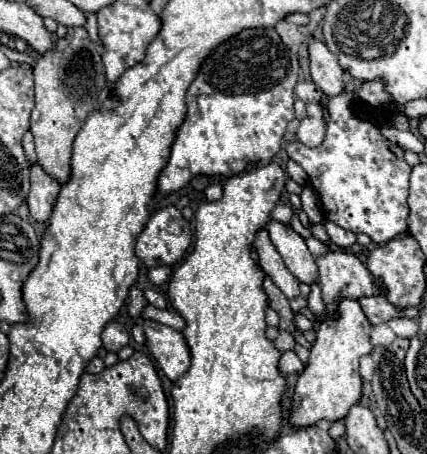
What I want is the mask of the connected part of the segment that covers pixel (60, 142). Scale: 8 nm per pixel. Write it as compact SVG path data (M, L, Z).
M69 27L67 37L57 39L55 47L35 63L33 75L35 107L31 111L31 133L35 137L37 161L49 177L63 185L71 177L73 139L87 115L99 107L109 91L105 65L101 61L101 45L93 43L83 27Z

